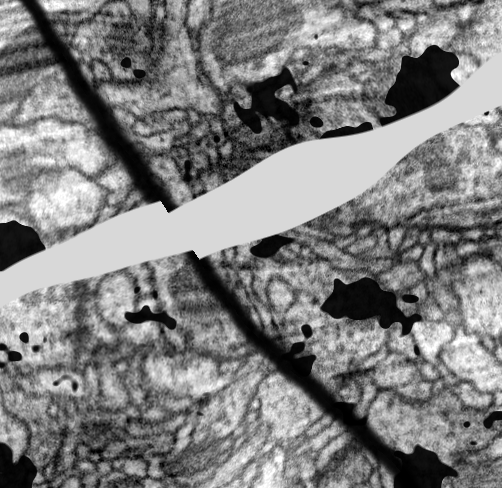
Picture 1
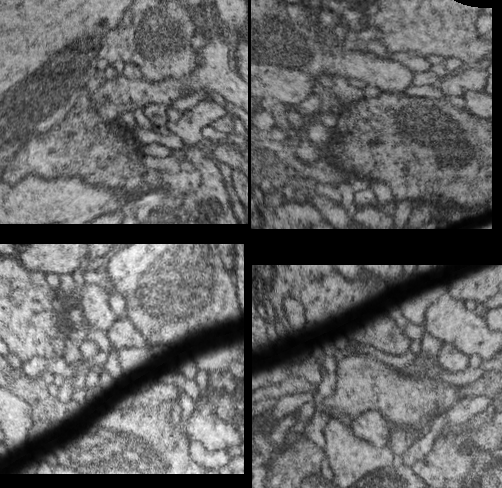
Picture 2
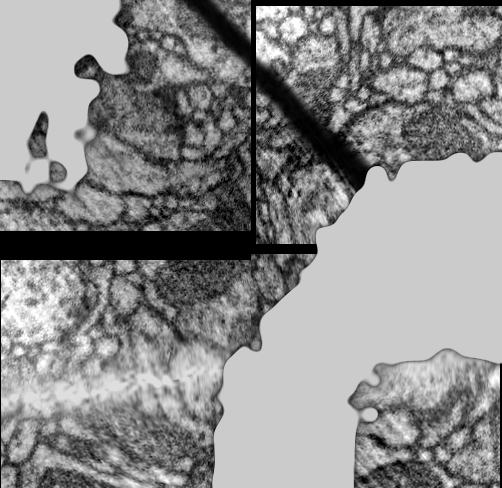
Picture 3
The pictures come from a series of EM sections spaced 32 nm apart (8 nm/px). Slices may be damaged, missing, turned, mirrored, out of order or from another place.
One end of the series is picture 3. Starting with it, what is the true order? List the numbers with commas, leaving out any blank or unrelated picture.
3, 2, 1

